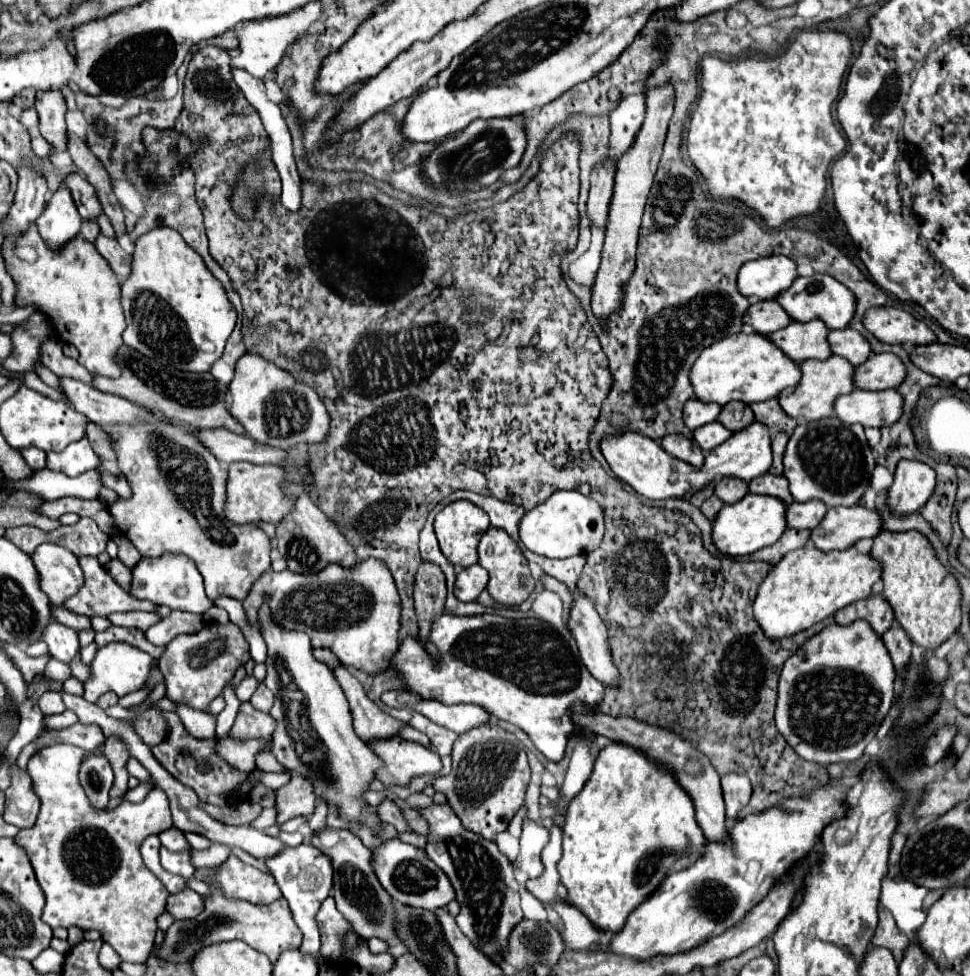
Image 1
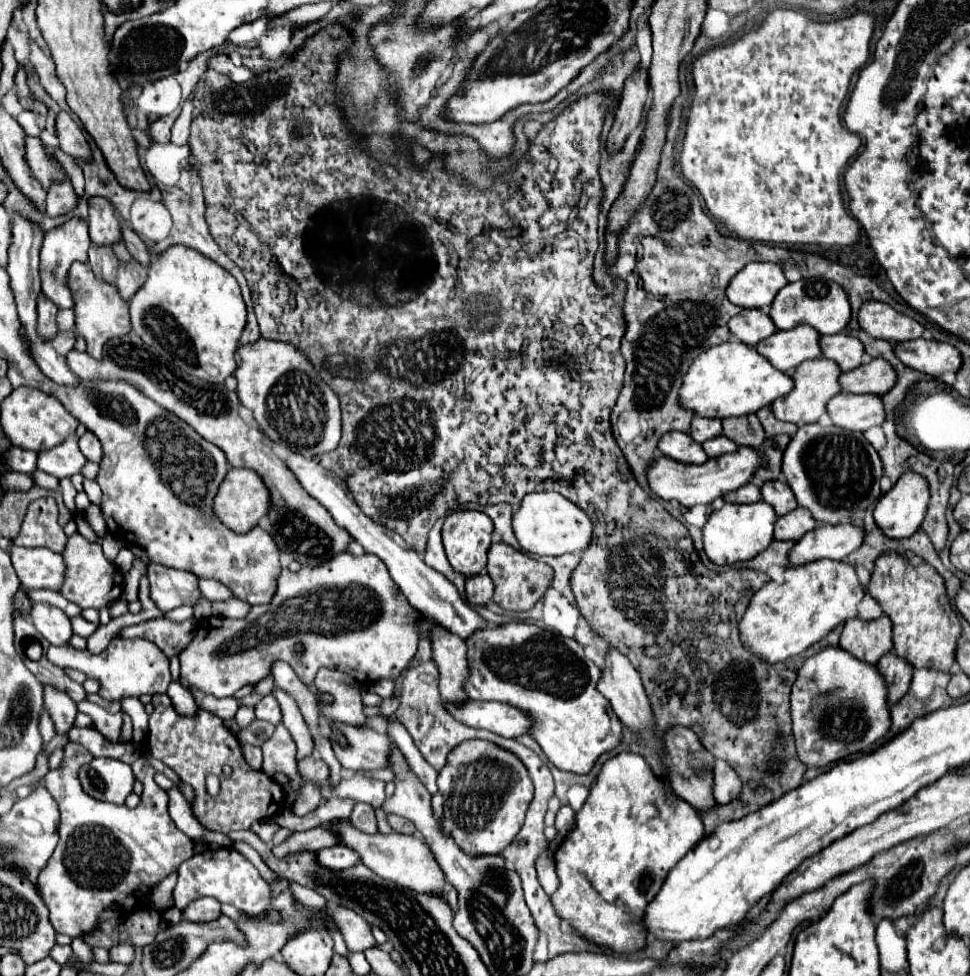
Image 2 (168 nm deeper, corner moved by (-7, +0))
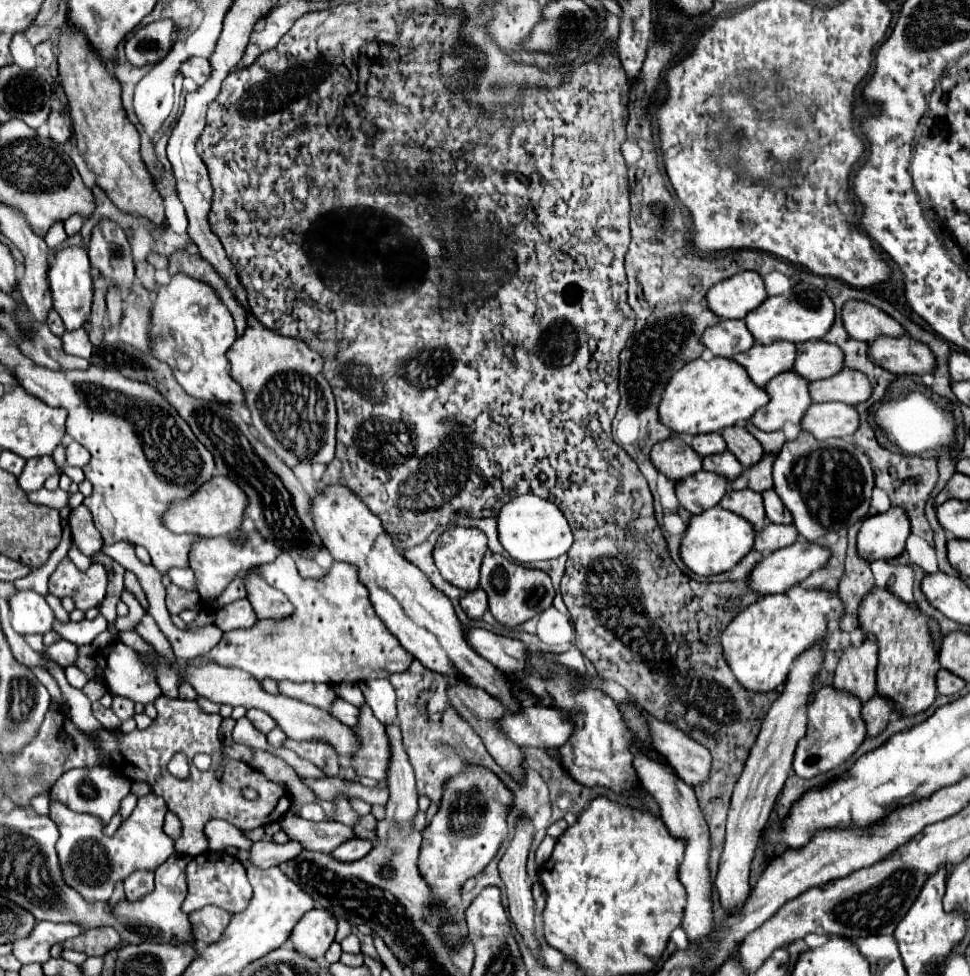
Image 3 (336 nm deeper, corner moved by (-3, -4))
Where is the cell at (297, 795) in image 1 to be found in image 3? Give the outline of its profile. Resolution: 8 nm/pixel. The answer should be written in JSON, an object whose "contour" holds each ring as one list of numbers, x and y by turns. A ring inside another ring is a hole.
{"contour":[[287,739,285,745,287,749,293,749,299,757,311,761,319,769,323,769,327,775,335,777,339,775,339,753,329,745,329,743,319,743,319,741,293,741]]}

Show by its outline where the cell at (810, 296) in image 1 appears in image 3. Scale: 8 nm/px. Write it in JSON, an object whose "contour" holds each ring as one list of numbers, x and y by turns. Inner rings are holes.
{"contour":[[793,285,789,293,767,297,751,315,747,315,745,325,749,333,763,345,769,345,773,341,789,341,789,343,805,343,823,339,823,335,831,329,835,319,835,307,829,299,829,295,823,289,817,289,813,285]]}

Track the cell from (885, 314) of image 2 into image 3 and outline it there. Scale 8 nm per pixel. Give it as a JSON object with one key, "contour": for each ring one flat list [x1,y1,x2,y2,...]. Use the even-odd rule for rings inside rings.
{"contour":[[847,301,841,311,843,327,849,337,871,343,879,335,905,335,905,329,887,313,865,301]]}

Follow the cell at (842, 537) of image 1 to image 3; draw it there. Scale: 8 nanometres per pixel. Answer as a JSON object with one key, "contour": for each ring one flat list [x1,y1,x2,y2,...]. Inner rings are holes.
{"contour":[[803,541,803,543,793,543,781,551,775,551,771,553,769,557,763,557,757,565,755,565,755,571,751,571,751,575,747,577,747,585,749,585,749,591,757,593,759,597,765,597,765,595,773,595,773,593,785,593,789,591,791,587,795,587,797,583,801,583,803,579,807,579,813,571,821,569,827,559,829,559,829,551,817,543,809,543,809,541]]}

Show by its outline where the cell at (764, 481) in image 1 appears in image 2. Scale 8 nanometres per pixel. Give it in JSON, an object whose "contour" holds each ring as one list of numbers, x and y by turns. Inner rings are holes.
{"contour":[[767,481,761,487,763,499,773,505,777,515,785,515,797,507,795,495,791,495,791,487,787,487,785,481]]}

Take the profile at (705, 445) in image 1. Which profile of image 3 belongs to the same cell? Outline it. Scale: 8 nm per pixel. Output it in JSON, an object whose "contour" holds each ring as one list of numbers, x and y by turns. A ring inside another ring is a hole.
{"contour":[[725,451,725,453,705,457,703,459,703,471,723,475,727,481,735,481,743,473,743,467,735,461,735,455]]}

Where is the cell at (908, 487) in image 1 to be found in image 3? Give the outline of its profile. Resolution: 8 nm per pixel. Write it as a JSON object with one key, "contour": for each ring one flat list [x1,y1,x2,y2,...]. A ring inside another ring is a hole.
{"contour":[[899,507,867,517,857,535,857,555,869,563,899,557,905,551,909,527,909,519]]}

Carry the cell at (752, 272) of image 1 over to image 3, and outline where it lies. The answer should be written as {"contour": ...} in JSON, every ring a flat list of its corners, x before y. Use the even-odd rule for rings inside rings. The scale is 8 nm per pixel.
{"contour":[[743,271,743,273,737,273,725,281,719,281,717,285,713,285,707,291,705,299,707,299,707,307,721,319,745,319,745,315,749,311,753,311,767,299,767,293,765,293,765,285,763,285,763,279,759,273]]}

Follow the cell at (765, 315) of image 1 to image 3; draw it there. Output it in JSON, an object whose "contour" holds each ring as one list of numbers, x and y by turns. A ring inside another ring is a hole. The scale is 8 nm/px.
{"contour":[[719,321,701,335,701,343,709,349,715,357,731,359,737,353,743,353,753,347,755,339,747,331,743,321]]}

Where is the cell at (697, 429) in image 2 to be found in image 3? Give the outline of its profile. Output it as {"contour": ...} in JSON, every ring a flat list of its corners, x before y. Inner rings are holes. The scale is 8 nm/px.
{"contour":[[711,433,711,435,697,435,693,437,693,445,691,445,701,457,707,457,707,455,715,455,715,453,723,453,727,447,725,447,725,441,721,437,721,433]]}

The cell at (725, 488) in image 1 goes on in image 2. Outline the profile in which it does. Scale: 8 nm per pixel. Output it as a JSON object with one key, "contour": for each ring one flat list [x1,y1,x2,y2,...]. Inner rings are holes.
{"contour":[[747,483,747,485,743,485,743,487,739,487,739,489,731,491,731,493,727,493,723,499,727,503,755,503,755,501,761,499,761,491,759,491,757,485]]}

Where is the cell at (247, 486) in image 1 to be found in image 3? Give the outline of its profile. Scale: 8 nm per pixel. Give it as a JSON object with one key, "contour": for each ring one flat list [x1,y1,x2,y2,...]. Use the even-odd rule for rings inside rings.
{"contour":[[219,475,211,477,207,483,195,491,195,495,189,495,183,501,173,501,167,511,163,513,163,525,171,533,191,533,199,537,221,537,227,533,233,533,235,529,241,527,243,521,243,509,247,505,247,495,231,483,231,479]]}

